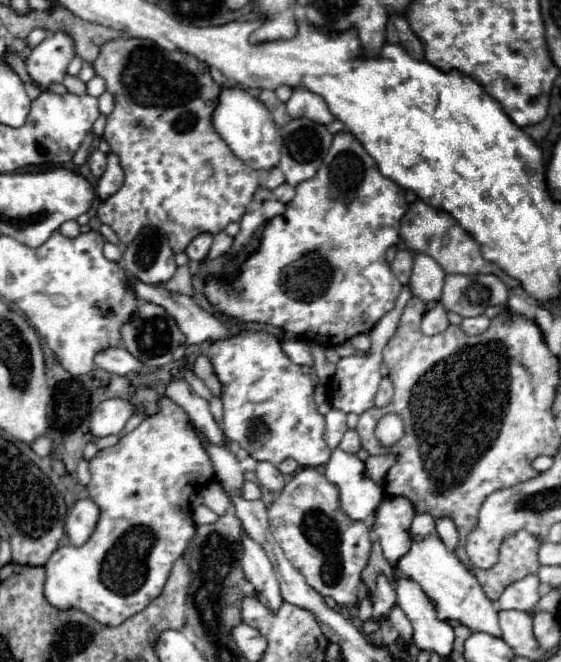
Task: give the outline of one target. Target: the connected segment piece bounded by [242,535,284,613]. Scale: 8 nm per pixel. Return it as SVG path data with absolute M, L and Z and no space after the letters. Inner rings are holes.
M246 535L242 539L242 547L244 547L242 567L244 567L246 579L254 585L256 597L262 601L262 605L266 605L270 611L276 613L280 609L280 605L284 603L284 599L280 595L278 579L274 575L274 569L268 561L264 549Z

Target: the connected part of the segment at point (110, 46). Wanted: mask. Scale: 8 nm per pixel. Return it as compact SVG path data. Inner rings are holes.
M136 37L106 41L92 65L96 75L106 81L106 91L116 99L114 111L106 121L104 139L120 157L122 169L126 173L124 185L100 203L98 219L110 225L118 239L126 245L140 233L142 227L158 227L168 235L174 253L184 251L186 245L200 233L214 235L224 231L228 223L240 221L258 187L258 171L240 161L212 125L212 113L220 87L210 77L208 67L196 57L190 57L190 53L164 51L152 41ZM204 93L212 93L212 101Z

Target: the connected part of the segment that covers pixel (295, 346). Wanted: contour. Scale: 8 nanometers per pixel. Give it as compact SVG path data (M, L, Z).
M286 339L286 341L282 341L282 349L298 365L312 365L314 363L308 345L304 341L300 341L300 339Z

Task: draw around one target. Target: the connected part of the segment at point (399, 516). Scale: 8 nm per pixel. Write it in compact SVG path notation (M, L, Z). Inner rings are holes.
M384 497L372 519L372 531L378 537L386 561L394 569L394 561L410 549L410 525L414 507L406 497Z

